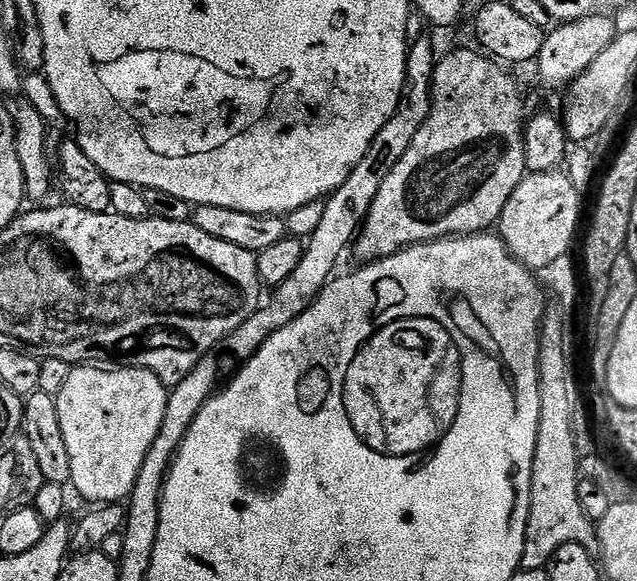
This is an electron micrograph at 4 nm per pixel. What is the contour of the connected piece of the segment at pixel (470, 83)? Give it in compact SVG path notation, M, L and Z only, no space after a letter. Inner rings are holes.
M454 51L437 60L430 86L431 111L427 120L412 138L404 157L396 162L396 167L380 185L370 212L357 232L356 248L362 261L386 259L405 247L415 247L417 243L476 235L493 228L502 216L504 205L508 205L508 197L512 197L516 185L526 178L522 133L528 110L522 100L522 91L505 66L474 51Z

